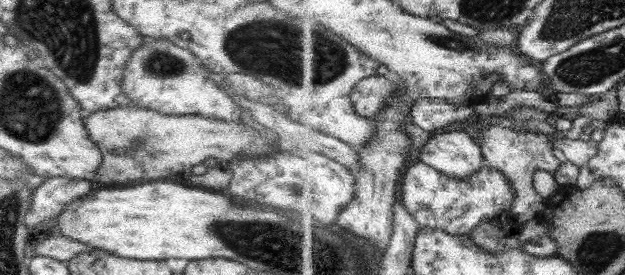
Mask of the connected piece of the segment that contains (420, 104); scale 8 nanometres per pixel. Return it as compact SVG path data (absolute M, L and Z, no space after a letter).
M440 98L417 99L410 102L410 106L411 120L427 132L443 128L452 122L464 121L476 114L474 105L458 105Z

